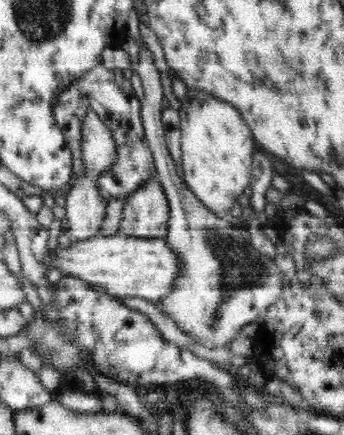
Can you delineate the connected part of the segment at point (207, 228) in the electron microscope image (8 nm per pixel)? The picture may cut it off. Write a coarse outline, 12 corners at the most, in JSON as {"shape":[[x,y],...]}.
{"shape":[[135,71],[144,134],[180,259],[164,314],[229,348],[283,292],[283,269],[182,182],[161,73]]}

